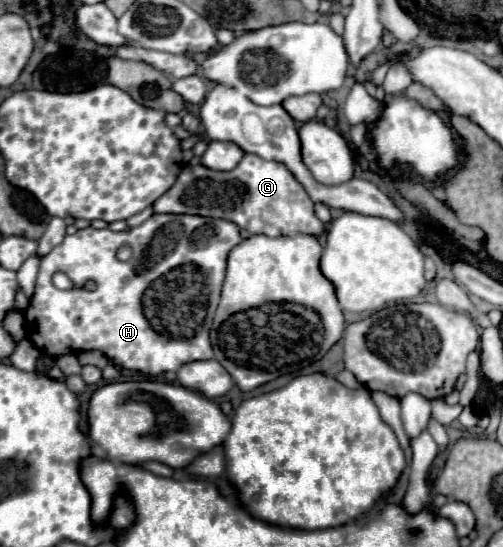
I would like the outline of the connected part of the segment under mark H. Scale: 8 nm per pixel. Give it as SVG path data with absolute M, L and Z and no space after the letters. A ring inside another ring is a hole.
M152 215L146 223L122 233L86 227L74 235L66 235L58 247L42 257L36 291L24 311L28 339L52 359L68 353L98 349L116 367L140 371L152 377L166 371L178 371L190 361L214 359L208 333L220 301L226 257L240 241L240 229L232 221L198 215ZM122 245L132 247L132 257L128 261L120 261L116 257L116 251ZM58 271L66 273L76 287L70 291L54 287L52 275ZM88 279L96 281L96 291L82 289L82 283Z

